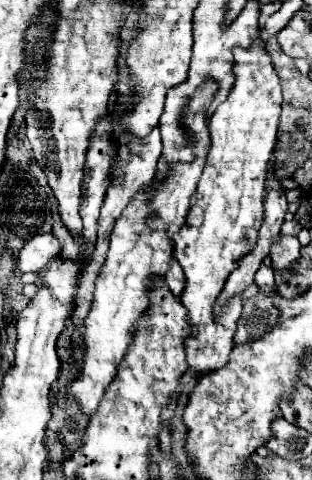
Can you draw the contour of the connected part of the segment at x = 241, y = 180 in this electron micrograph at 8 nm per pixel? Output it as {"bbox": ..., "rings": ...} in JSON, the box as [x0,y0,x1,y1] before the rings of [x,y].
{"bbox":[174,40,282,372],"rings":[[[262,40],[254,42],[250,50],[234,50],[234,74],[236,82],[226,98],[214,112],[214,118],[210,118],[210,152],[206,158],[206,166],[202,172],[202,178],[198,182],[198,190],[194,192],[190,214],[180,228],[180,232],[174,236],[174,258],[180,262],[186,274],[186,290],[182,292],[180,302],[186,306],[188,316],[186,322],[192,330],[190,338],[186,340],[186,362],[196,372],[208,372],[212,368],[220,368],[228,362],[228,356],[234,346],[234,334],[237,330],[237,321],[242,313],[243,297],[236,295],[224,305],[220,318],[214,318],[212,308],[216,304],[218,294],[224,288],[226,278],[232,274],[232,270],[238,268],[240,258],[254,248],[254,242],[258,238],[258,228],[262,224],[264,214],[264,194],[266,194],[266,176],[268,166],[272,158],[272,150],[276,144],[276,130],[278,130],[278,118],[280,118],[280,104],[282,104],[282,90],[280,80],[274,72],[274,64],[264,50]]]}

